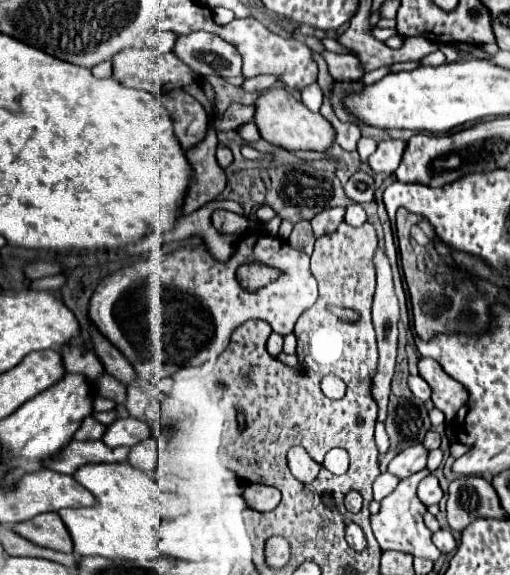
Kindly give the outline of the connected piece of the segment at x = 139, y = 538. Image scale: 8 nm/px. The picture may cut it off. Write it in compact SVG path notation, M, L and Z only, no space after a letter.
M91 463L79 467L73 479L79 481L97 499L93 507L57 511L71 533L75 555L79 557L101 555L107 559L161 557L157 549L157 531L155 531L159 517L151 507L153 495L155 491L159 491L159 487L147 473L131 467L129 463Z

